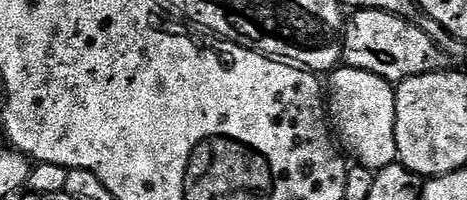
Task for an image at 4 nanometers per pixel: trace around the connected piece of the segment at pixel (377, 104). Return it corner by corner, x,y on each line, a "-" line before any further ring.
347,66
337,67
329,78
328,122
336,138
338,133
337,141
358,157
357,165
361,169
377,172
395,165
394,90
391,83
372,72

